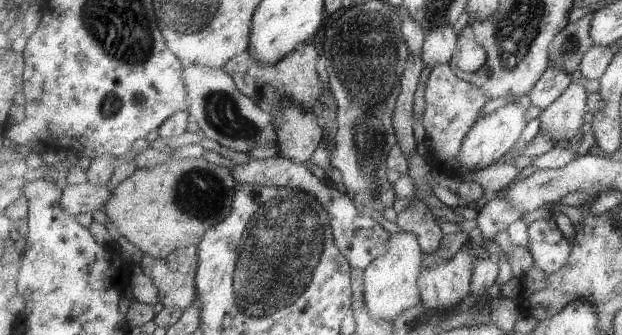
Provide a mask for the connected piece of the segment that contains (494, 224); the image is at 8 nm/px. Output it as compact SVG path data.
M507 199L492 200L480 211L481 236L492 240L499 232L507 231L511 224L521 219L521 216L523 213Z

